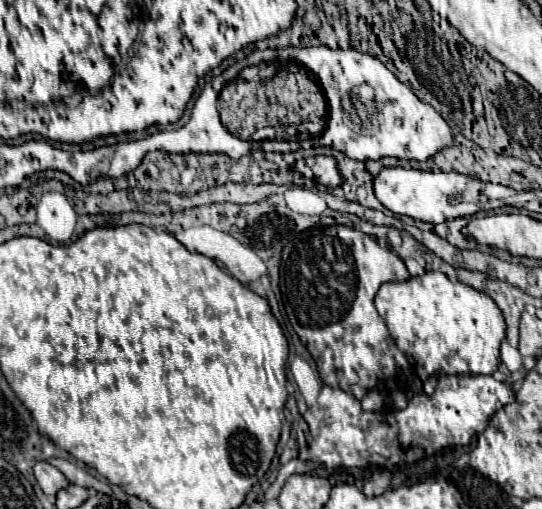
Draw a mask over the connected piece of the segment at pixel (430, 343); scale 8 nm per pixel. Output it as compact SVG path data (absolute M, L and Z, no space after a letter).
M428 271L422 277L410 277L408 281L384 283L376 295L376 309L390 329L398 349L412 361L418 377L424 375L492 375L500 361L500 343L506 337L506 323L498 305L470 285L452 283L444 273Z

